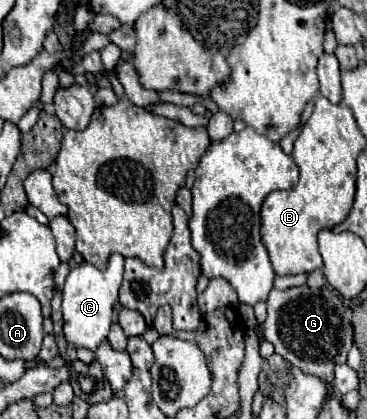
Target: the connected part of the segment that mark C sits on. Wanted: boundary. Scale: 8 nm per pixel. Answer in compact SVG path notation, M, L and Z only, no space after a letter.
M121 253L109 255L107 267L97 269L91 263L81 263L71 269L63 287L63 333L69 345L87 347L91 351L107 337L111 327L113 305L119 295L119 287L123 281L123 263L125 257Z

